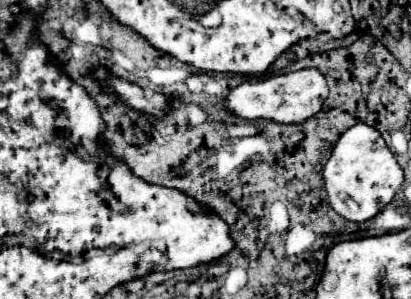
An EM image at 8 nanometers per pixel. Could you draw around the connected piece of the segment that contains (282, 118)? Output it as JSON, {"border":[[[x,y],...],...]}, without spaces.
{"border":[[[301,69],[287,75],[275,75],[259,83],[245,81],[229,91],[229,95],[221,101],[221,105],[231,111],[235,117],[255,121],[255,119],[269,119],[283,125],[303,123],[309,117],[317,115],[323,107],[323,101],[327,99],[329,89],[325,83],[325,77],[317,69]]]}

